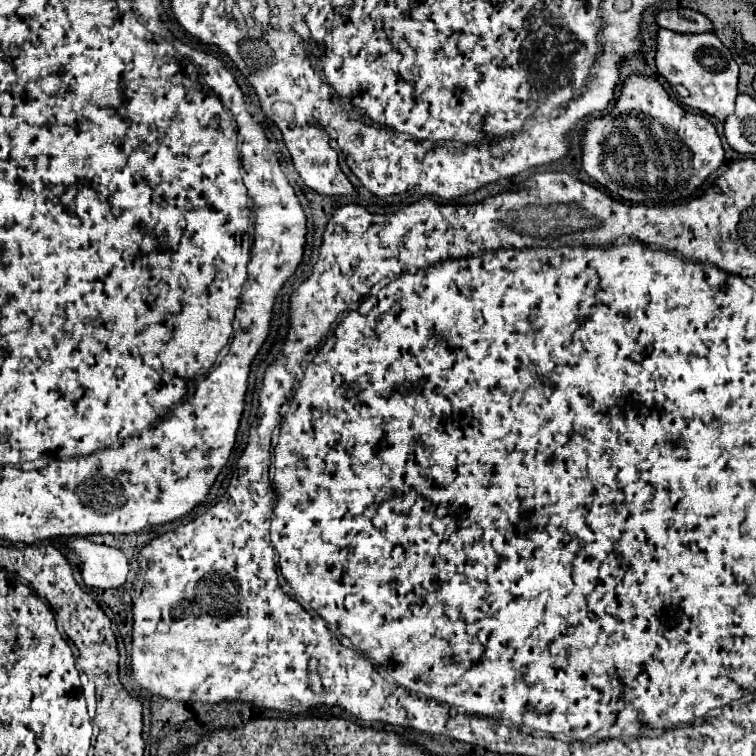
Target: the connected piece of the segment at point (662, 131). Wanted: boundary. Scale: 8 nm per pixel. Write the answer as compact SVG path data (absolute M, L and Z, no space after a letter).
M632 74L620 92L612 110L588 124L582 138L582 166L586 174L604 186L612 196L632 204L672 206L688 202L700 186L722 166L724 150L716 128L702 114L692 114L680 104L672 102L668 92L652 78Z

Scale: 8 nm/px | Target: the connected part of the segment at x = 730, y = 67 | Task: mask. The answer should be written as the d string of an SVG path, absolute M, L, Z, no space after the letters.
M660 30L656 66L672 88L684 86L690 92L686 98L682 98L686 106L710 114L720 122L724 122L734 112L734 100L738 96L738 64L714 32L706 32L704 36L684 36Z

